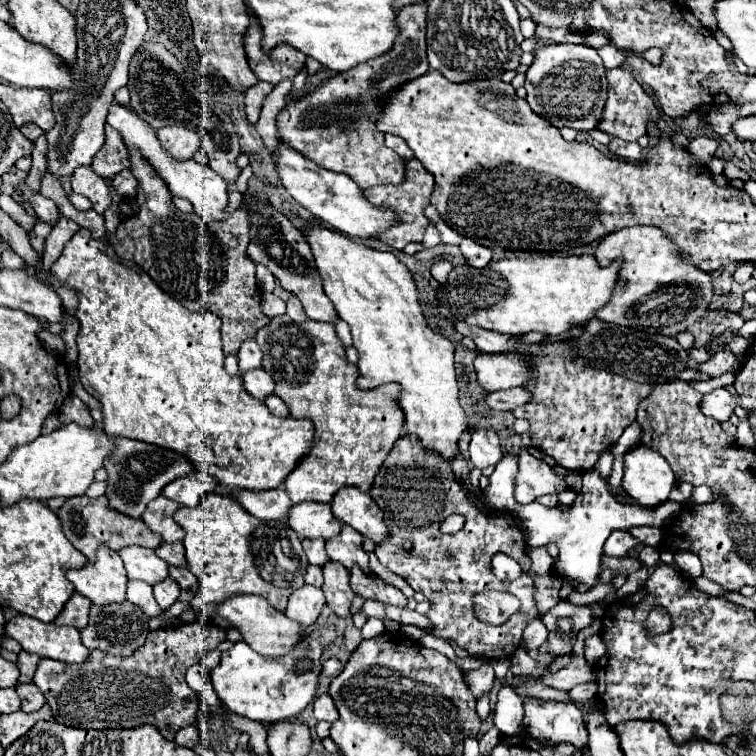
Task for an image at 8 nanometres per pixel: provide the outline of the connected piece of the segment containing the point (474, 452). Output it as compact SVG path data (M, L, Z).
M478 428L470 440L470 460L476 468L496 466L502 460L502 448L498 442L498 434L492 428Z

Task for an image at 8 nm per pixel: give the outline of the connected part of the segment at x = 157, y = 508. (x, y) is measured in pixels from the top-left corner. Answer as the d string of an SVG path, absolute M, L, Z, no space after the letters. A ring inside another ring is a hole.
M164 494L156 496L146 512L142 514L142 520L156 532L164 538L164 542L176 542L176 540L182 540L184 538L184 530L176 524L174 520L174 512L180 508L178 502L172 502L168 500Z

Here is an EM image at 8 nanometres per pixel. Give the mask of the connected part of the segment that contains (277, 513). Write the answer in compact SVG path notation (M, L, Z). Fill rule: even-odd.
M282 488L274 490L240 490L234 498L244 506L252 516L260 520L278 520L286 518L292 502Z

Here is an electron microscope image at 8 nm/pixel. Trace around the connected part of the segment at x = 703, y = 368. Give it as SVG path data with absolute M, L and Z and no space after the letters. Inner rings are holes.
M718 348L718 352L703 364L698 364L692 357L688 359L686 368L696 369L700 372L706 372L708 376L716 378L722 376L726 372L730 372L734 368L734 364L738 362L738 356L734 356L730 350L726 348Z

